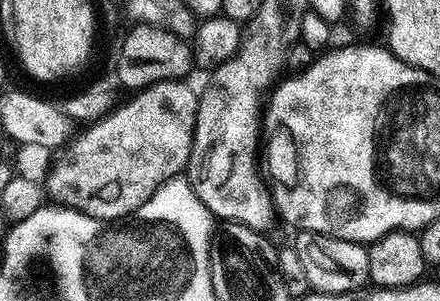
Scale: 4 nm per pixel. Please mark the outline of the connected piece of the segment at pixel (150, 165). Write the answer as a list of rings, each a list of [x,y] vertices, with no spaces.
[[[177,80],[175,82],[159,82],[153,86],[146,86],[143,90],[135,91],[135,94],[129,102],[123,101],[117,105],[111,113],[105,115],[91,123],[87,127],[85,134],[77,133],[59,151],[60,159],[52,166],[52,171],[48,174],[48,182],[46,181],[46,194],[55,205],[65,207],[69,210],[81,210],[86,216],[94,216],[95,218],[103,218],[105,220],[115,220],[117,218],[126,218],[129,214],[133,214],[138,208],[142,208],[142,204],[146,204],[146,200],[150,200],[150,196],[154,196],[154,192],[162,184],[166,184],[170,179],[183,175],[185,173],[188,161],[190,160],[190,152],[194,149],[196,140],[196,113],[198,112],[198,104],[200,99],[197,91],[191,90],[188,87],[189,83],[184,80]]]

